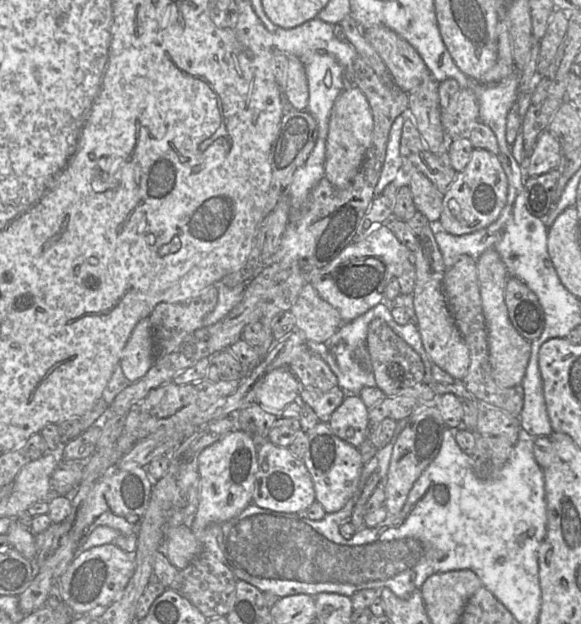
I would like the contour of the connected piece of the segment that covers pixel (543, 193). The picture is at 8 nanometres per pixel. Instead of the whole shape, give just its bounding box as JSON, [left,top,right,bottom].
[523,169,561,217]

